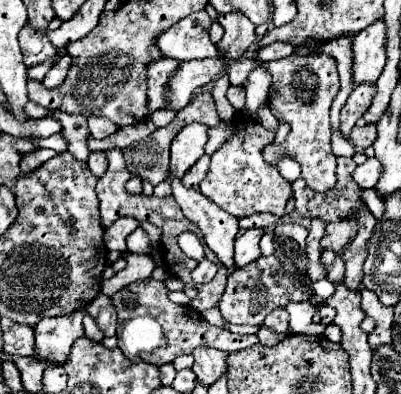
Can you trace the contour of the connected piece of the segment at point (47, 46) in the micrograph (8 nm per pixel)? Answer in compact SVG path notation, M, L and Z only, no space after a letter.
M25 26L23 32L19 34L19 42L21 42L21 52L25 56L27 68L43 64L45 60L53 60L57 56L57 52L51 46L51 42L47 40L45 32L35 32L29 26Z

